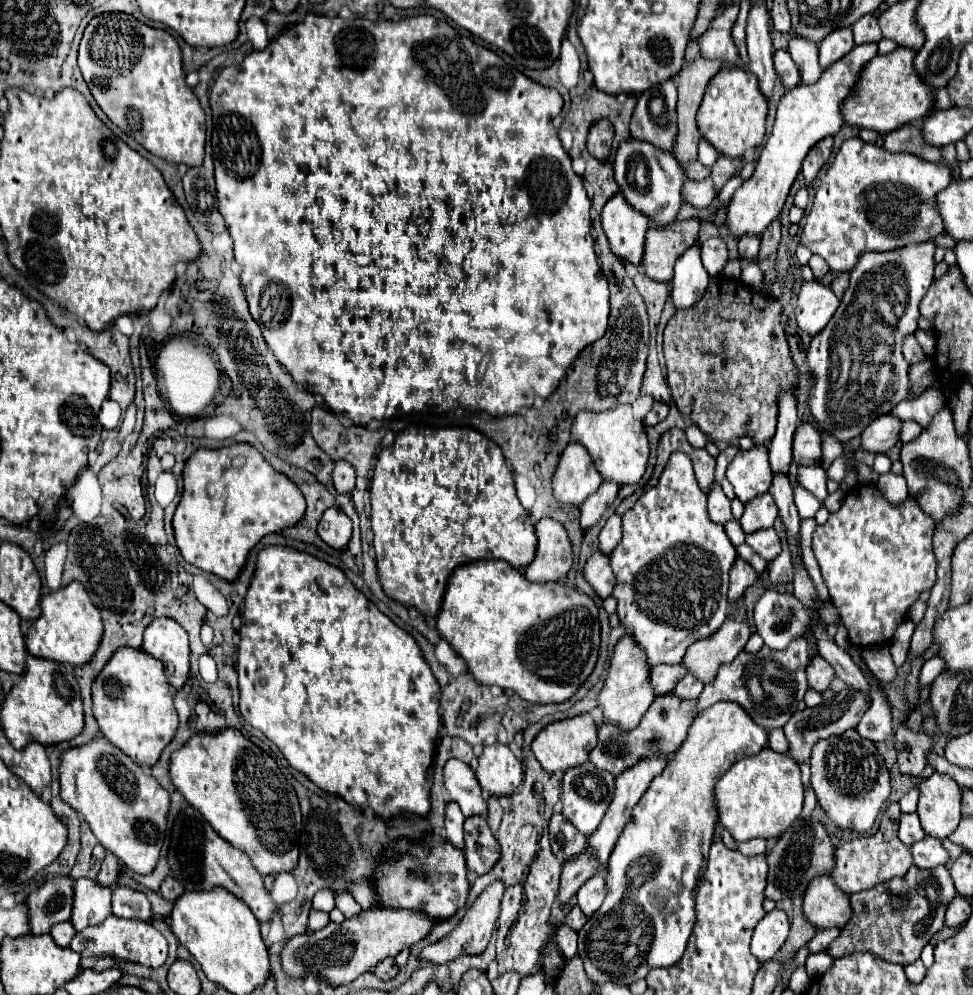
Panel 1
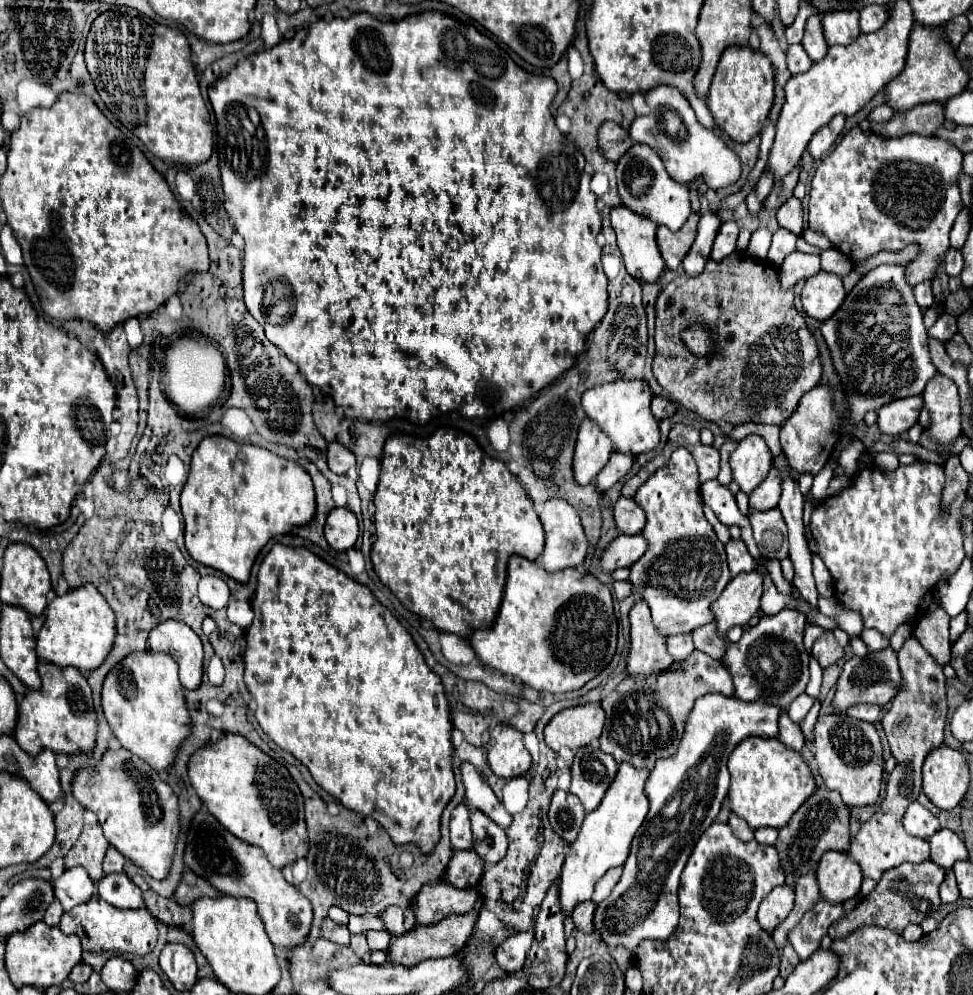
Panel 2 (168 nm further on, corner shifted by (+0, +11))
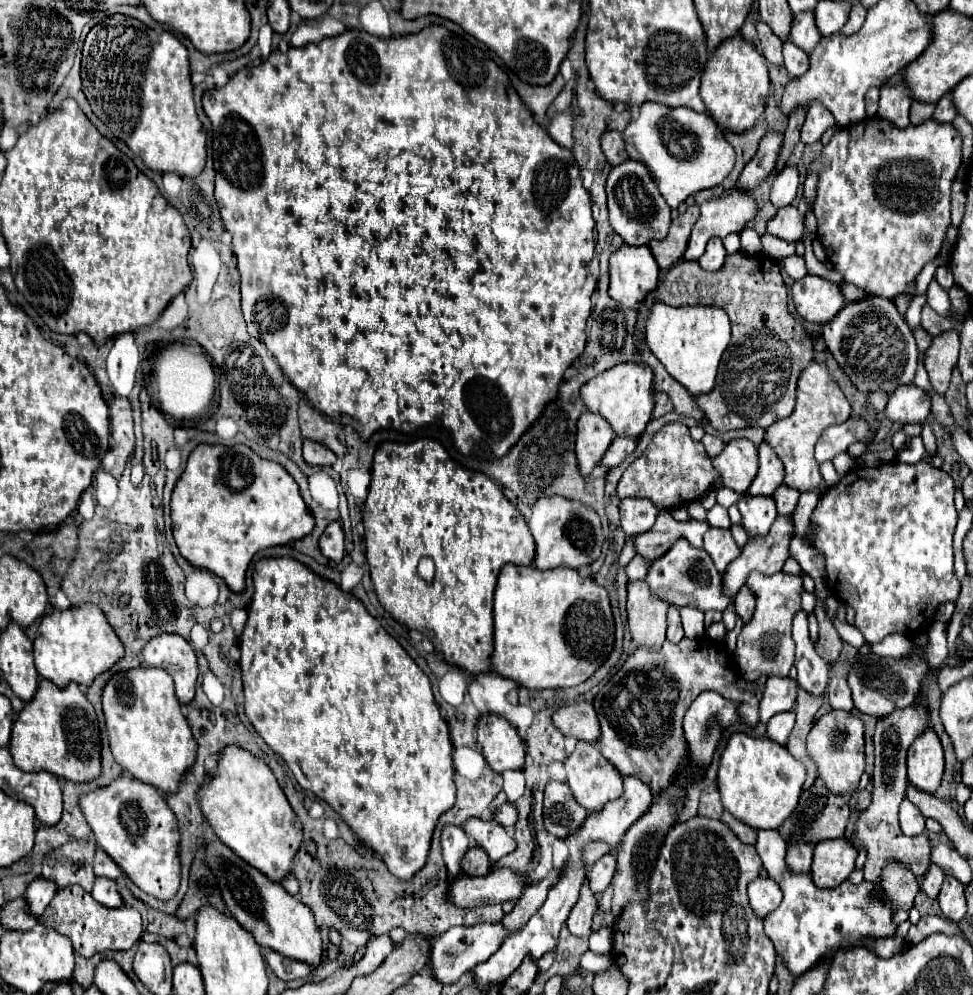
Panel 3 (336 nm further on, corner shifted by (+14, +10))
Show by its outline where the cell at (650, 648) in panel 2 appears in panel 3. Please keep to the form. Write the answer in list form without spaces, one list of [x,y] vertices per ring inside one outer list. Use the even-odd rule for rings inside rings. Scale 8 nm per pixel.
[[[645,580],[629,582],[627,598],[627,618],[631,638],[637,646],[649,646],[657,650],[667,632],[667,610],[669,604],[651,594],[651,588]]]

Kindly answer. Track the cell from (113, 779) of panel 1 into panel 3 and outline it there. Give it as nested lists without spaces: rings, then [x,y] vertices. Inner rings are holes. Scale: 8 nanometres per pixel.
[[[123,772],[107,788],[83,796],[81,810],[97,846],[117,862],[135,886],[157,900],[169,900],[177,894],[181,882],[179,824],[165,798],[153,786],[137,782],[137,778]]]

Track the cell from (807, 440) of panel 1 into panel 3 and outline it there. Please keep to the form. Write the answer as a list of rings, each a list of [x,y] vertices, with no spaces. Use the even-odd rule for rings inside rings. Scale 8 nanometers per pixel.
[[[811,360],[811,364],[799,376],[795,412],[789,418],[773,422],[773,426],[769,426],[765,430],[765,442],[769,442],[773,446],[773,450],[785,464],[785,484],[787,486],[797,488],[799,492],[805,492],[811,488],[819,488],[821,492],[825,490],[825,484],[823,484],[823,478],[819,472],[819,464],[813,456],[813,448],[825,428],[845,422],[845,418],[849,418],[849,414],[851,414],[849,400],[845,398],[845,394],[841,392],[839,384],[833,380],[833,376],[829,374],[827,366]]]

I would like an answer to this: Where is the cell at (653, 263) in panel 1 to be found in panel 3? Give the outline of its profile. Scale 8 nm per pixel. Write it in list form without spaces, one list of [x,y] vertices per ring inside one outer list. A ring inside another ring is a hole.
[[[693,204],[693,206],[687,208],[685,214],[677,216],[673,220],[671,230],[669,230],[669,234],[667,234],[665,240],[649,244],[651,254],[657,260],[657,264],[659,264],[661,270],[667,270],[669,266],[673,266],[675,262],[679,262],[683,258],[687,242],[689,242],[691,228],[695,226],[697,218],[699,218],[699,206]]]

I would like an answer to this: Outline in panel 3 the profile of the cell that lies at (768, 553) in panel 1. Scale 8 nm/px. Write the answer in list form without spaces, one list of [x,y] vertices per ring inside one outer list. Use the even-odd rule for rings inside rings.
[[[745,496],[737,502],[743,516],[743,528],[749,536],[761,536],[769,532],[773,518],[777,518],[775,500],[771,496]]]

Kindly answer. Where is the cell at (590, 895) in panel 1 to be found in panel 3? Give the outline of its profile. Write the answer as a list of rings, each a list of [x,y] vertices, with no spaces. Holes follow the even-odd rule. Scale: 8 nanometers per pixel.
[[[605,854],[603,858],[599,858],[595,862],[593,870],[587,874],[591,880],[593,894],[601,894],[609,886],[609,882],[613,880],[613,874],[615,874],[615,866],[617,866],[615,854]]]

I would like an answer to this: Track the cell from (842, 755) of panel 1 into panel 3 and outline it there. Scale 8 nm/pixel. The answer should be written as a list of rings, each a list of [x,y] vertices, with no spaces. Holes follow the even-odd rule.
[[[831,710],[821,716],[809,736],[807,736],[807,752],[817,764],[819,778],[833,794],[853,792],[859,786],[859,778],[865,772],[865,740],[863,740],[863,722],[855,714]]]

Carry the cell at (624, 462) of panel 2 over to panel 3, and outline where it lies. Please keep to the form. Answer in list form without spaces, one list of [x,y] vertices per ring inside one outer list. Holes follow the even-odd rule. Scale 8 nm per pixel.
[[[615,436],[615,440],[611,442],[607,454],[603,456],[601,464],[605,464],[607,468],[613,468],[617,464],[621,464],[633,450],[637,448],[637,438],[631,436]]]

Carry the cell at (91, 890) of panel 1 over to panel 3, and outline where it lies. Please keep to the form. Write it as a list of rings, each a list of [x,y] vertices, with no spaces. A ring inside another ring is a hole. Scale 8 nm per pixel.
[[[35,878],[23,896],[27,904],[27,912],[39,918],[55,894],[57,894],[57,886],[53,886],[53,882],[45,878]]]

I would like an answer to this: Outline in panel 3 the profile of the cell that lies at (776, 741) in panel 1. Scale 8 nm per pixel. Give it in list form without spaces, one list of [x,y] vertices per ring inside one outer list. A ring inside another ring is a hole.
[[[791,710],[791,712],[777,714],[777,716],[773,716],[773,718],[767,722],[767,736],[769,736],[773,742],[785,746],[789,734],[791,734],[791,730],[793,730],[793,726],[795,726],[795,712],[793,712],[793,710]]]

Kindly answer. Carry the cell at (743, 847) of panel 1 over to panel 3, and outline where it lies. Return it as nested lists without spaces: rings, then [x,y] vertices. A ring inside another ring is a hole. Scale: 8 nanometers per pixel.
[[[757,830],[755,844],[759,858],[769,872],[769,878],[779,884],[783,890],[783,900],[769,916],[765,916],[765,934],[775,944],[777,956],[781,956],[787,970],[797,978],[815,968],[823,958],[835,952],[847,952],[861,946],[861,918],[863,934],[867,938],[893,938],[897,932],[893,902],[879,894],[875,882],[853,884],[851,880],[841,882],[837,888],[817,888],[811,880],[811,874],[793,874],[785,862],[787,842],[779,830]],[[861,886],[869,886],[863,892],[861,904]]]

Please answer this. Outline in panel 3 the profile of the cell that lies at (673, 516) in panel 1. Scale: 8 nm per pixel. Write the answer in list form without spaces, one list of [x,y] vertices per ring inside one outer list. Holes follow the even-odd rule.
[[[677,540],[673,548],[657,558],[645,578],[653,590],[653,594],[661,594],[669,602],[669,606],[697,606],[699,610],[725,610],[731,604],[731,598],[723,594],[723,576],[713,566],[713,560],[705,550],[697,550],[689,546],[685,540]]]

